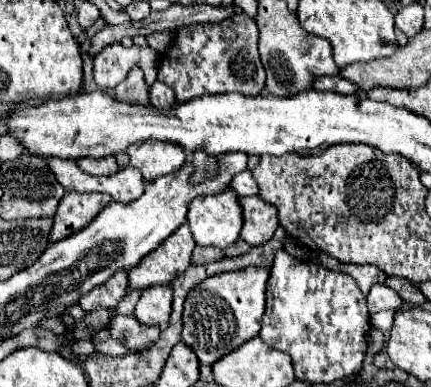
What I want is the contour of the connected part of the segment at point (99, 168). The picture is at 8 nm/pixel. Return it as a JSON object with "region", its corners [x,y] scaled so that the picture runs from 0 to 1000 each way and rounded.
{"region":[[[246,406],[237,416],[181,411],[181,426],[190,432],[190,442],[200,442],[209,452],[265,452],[274,442],[274,426],[269,426],[265,406]]]}

